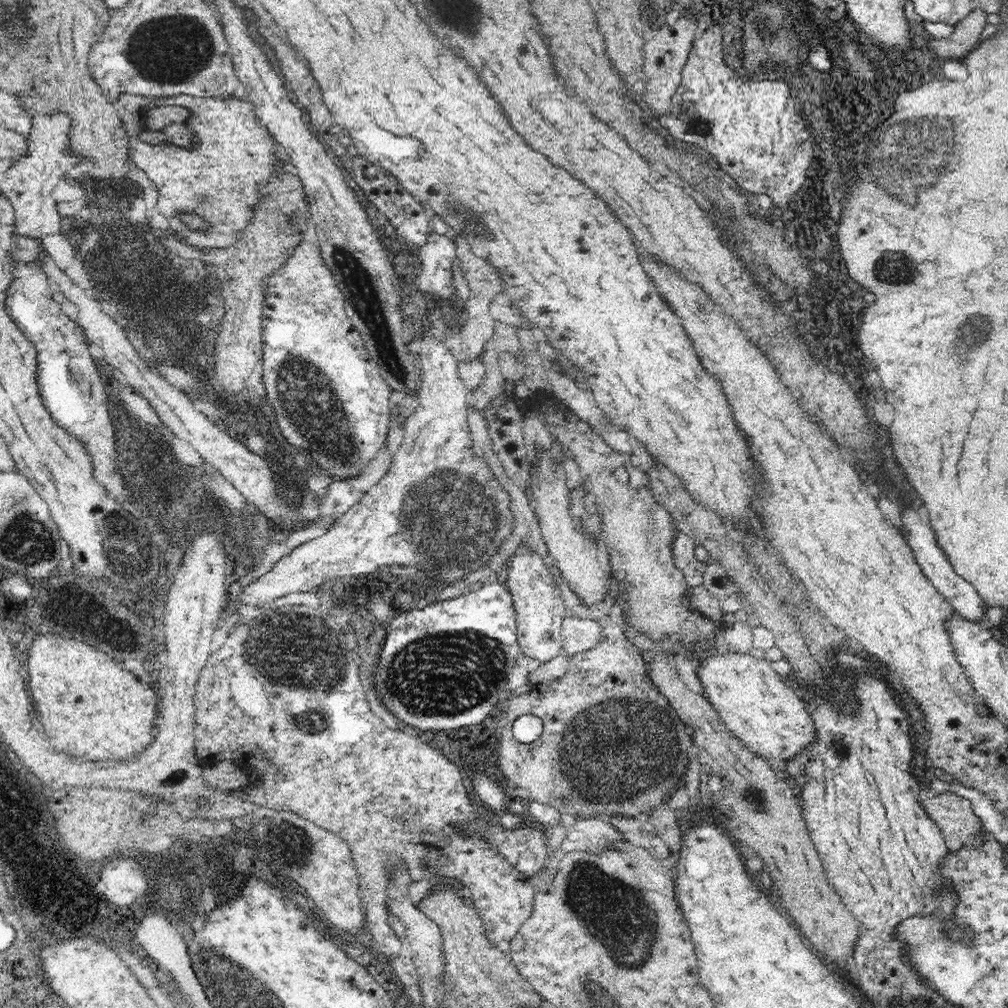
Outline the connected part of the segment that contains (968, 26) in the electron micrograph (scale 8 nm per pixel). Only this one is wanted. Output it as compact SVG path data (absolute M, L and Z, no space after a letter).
M975 8L955 25L955 33L949 38L932 41L932 49L945 60L963 59L982 44L982 32L987 24L988 13Z

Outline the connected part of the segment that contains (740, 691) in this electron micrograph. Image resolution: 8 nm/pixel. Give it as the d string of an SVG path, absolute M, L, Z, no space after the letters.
M720 653L706 657L698 667L699 677L706 687L712 707L719 713L727 729L750 753L768 764L784 768L798 756L810 752L817 745L817 723L806 710L804 700L784 682L763 659L744 653Z

